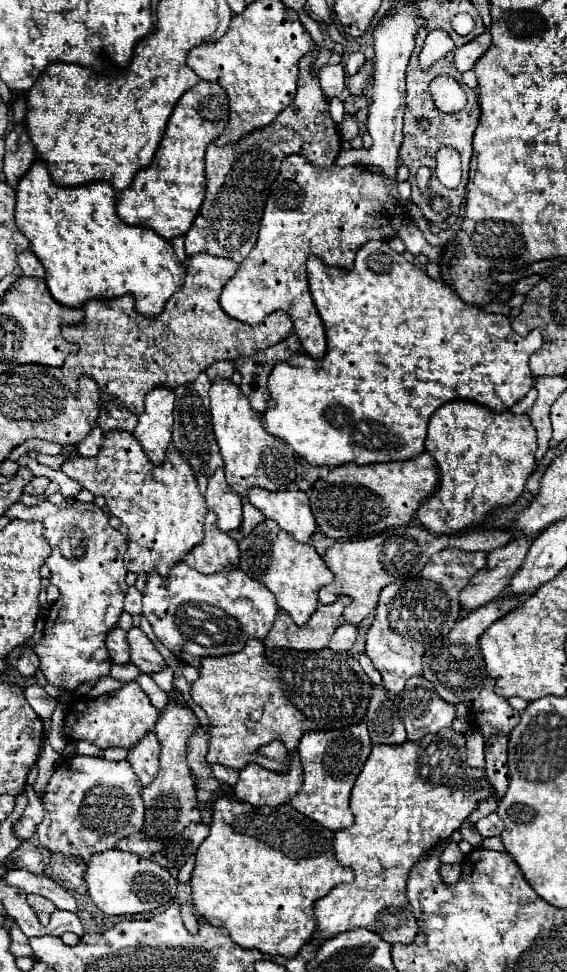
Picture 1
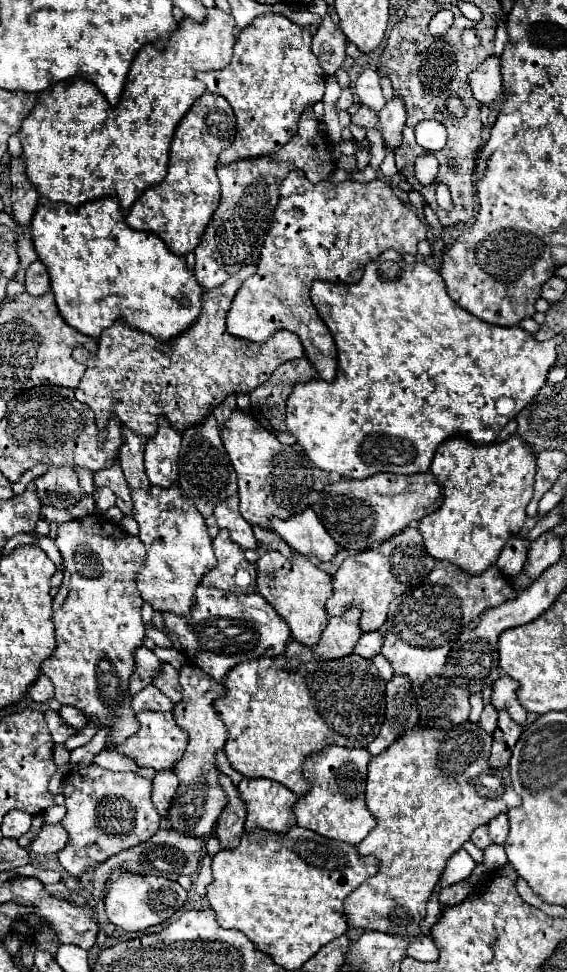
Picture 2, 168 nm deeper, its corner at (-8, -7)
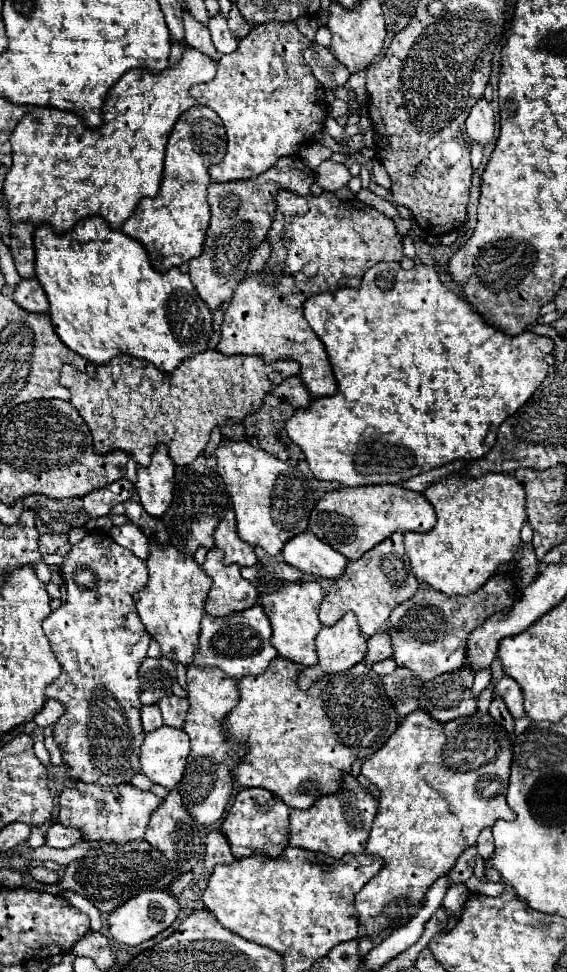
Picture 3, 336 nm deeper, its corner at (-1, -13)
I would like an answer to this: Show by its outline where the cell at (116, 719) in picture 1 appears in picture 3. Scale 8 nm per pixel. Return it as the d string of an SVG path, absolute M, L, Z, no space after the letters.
M162 726L154 732L146 732L140 752L142 774L168 790L174 790L182 780L188 754L190 740L184 730Z

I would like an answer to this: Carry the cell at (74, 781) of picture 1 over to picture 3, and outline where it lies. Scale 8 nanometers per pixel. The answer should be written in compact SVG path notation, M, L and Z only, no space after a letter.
M76 782L72 784L72 788L66 788L60 794L58 802L60 802L58 822L62 826L78 828L84 834L84 840L112 840L116 844L126 844L130 840L144 838L148 820L154 808L162 804L162 798L154 796L152 792L142 792L132 784L122 784L112 788L112 786Z

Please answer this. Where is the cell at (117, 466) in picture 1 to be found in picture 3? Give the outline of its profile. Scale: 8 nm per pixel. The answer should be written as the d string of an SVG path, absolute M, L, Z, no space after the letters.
M150 540L150 556L146 560L148 566L148 586L134 596L138 614L148 630L148 634L160 644L160 652L164 658L192 666L194 656L198 652L198 632L200 620L204 616L206 596L210 592L210 576L194 562L194 558L184 556L174 546L160 546L156 540Z

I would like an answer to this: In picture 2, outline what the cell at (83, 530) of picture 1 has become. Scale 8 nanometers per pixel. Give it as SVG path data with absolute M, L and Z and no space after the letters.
M89 514L63 522L53 538L63 556L63 566L69 572L69 594L63 606L53 614L55 624L55 654L41 664L41 672L51 678L55 686L55 700L83 710L89 718L97 718L111 728L111 738L123 742L139 730L135 712L131 710L131 694L127 684L133 672L133 652L145 638L145 624L141 620L141 596L137 594L135 572L143 564L145 546L137 536L123 532L121 526L107 520L103 514Z

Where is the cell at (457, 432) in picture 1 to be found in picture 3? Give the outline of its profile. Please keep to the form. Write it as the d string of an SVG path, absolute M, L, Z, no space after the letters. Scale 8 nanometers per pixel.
M488 472L480 478L464 478L462 474L450 474L446 478L440 478L438 484L432 484L424 490L426 500L434 506L438 522L436 526L426 532L406 532L404 534L404 548L410 558L410 566L414 576L432 586L434 590L446 594L446 596L466 596L476 592L494 576L500 564L510 562L518 548L522 546L520 530L526 522L526 508L524 508L524 488L516 482L510 474L494 474Z

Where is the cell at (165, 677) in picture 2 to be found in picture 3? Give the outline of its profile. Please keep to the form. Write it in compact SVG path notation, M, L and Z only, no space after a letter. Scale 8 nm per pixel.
M164 696L158 702L158 708L162 710L164 724L170 728L182 728L188 712L188 700L182 700L178 696Z

